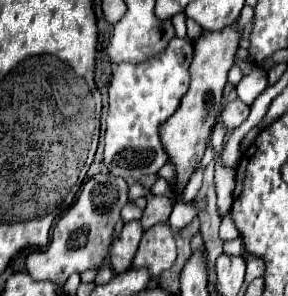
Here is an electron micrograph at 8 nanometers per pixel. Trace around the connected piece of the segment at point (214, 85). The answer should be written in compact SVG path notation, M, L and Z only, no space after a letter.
M237 23L229 25L227 29L215 31L215 33L205 33L197 43L195 43L195 57L189 67L191 75L191 87L187 95L183 97L179 109L159 127L159 137L163 143L165 153L169 155L169 161L175 165L177 179L171 183L175 197L183 195L183 189L199 165L207 145L211 131L215 127L215 119L221 113L221 97L223 97L223 87L227 83L227 73L231 65L235 63L235 51L239 47L239 33L237 33Z

